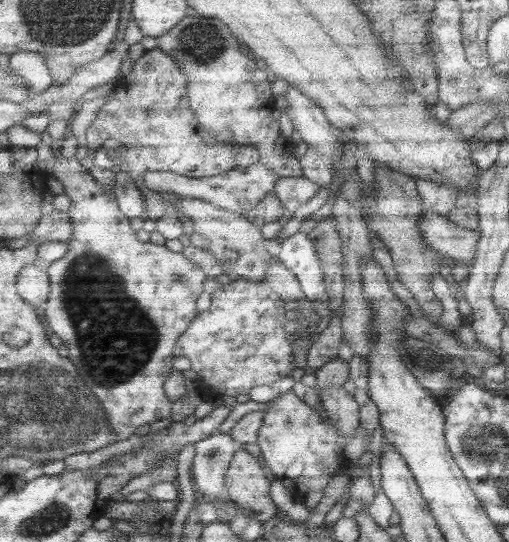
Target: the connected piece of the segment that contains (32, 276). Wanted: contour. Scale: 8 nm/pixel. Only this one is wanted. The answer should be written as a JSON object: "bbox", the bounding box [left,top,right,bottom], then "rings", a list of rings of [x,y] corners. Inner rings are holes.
{"bbox":[19,265,51,309],"rings":[[[35,265],[27,267],[19,275],[19,295],[23,301],[31,301],[37,309],[43,309],[51,295],[51,279],[49,273],[37,269]]]}

